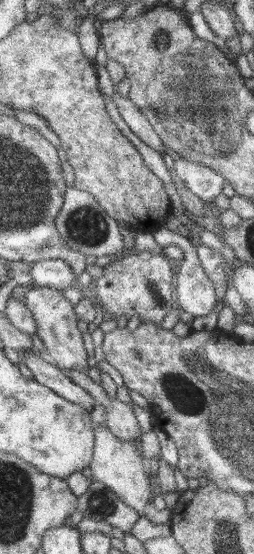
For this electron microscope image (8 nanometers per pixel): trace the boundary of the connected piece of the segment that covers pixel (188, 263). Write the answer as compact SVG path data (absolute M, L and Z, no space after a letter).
M160 226L152 232L154 239L161 247L177 245L184 257L180 271L175 277L175 299L178 307L195 316L206 316L217 306L217 296L212 281L200 266L196 247L187 236L173 232L166 226Z

